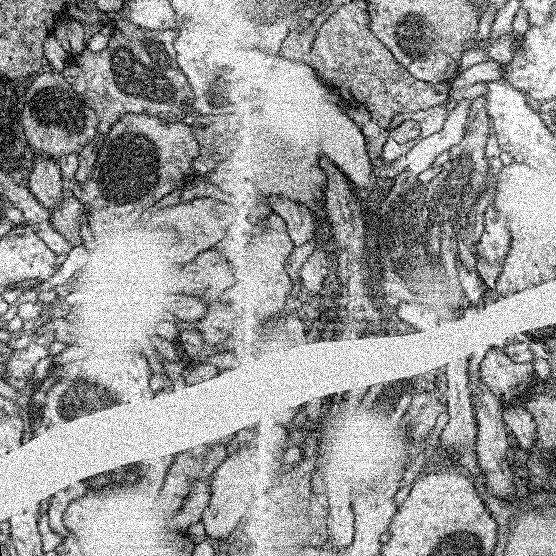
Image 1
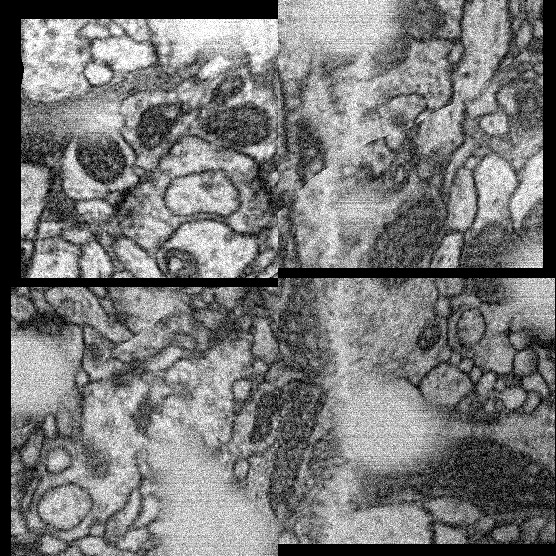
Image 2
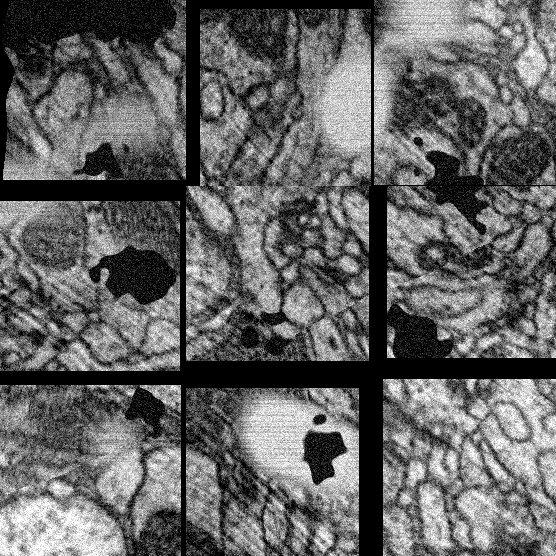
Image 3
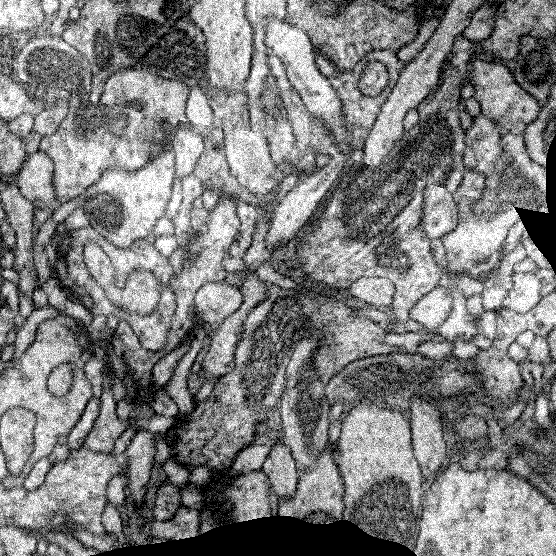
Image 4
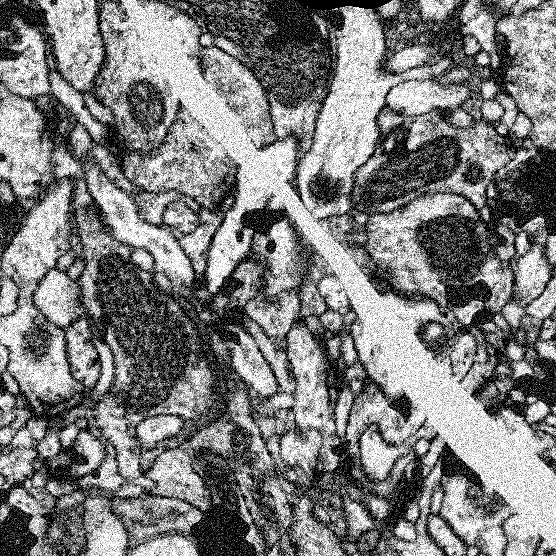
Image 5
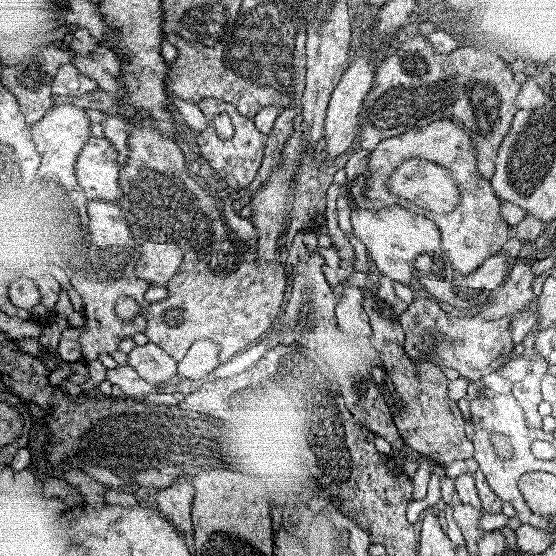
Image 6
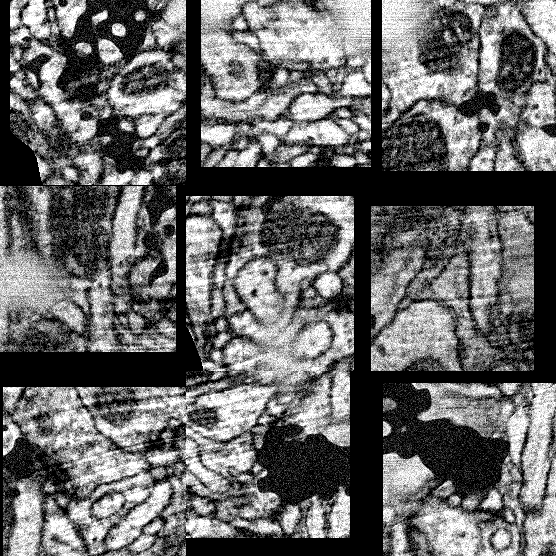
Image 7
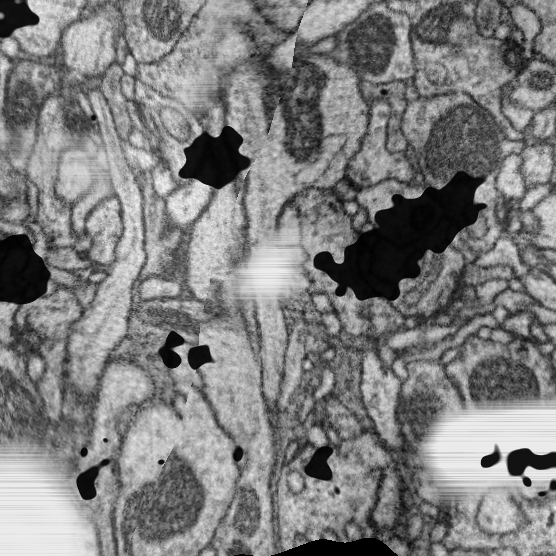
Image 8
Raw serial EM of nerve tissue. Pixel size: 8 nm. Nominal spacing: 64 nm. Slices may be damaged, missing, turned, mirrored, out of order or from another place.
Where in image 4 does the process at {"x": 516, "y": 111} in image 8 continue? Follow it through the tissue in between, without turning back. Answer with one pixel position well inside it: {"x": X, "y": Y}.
{"x": 22, "y": 126}

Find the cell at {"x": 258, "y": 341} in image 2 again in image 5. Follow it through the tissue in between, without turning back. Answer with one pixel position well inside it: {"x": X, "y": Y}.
{"x": 296, "y": 448}

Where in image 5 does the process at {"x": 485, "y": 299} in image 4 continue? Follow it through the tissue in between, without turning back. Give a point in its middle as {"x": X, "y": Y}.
{"x": 24, "y": 439}

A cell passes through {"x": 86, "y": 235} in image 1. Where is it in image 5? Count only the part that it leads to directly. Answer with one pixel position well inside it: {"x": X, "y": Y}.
{"x": 515, "y": 315}

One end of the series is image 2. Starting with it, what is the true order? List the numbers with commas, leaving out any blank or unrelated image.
2, 6, 3, 4, 5, 1, 7, 8

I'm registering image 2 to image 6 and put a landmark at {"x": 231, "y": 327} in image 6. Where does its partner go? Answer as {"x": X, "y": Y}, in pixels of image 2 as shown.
{"x": 367, "y": 367}

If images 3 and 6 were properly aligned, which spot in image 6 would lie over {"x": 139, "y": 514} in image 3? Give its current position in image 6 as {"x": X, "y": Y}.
{"x": 197, "y": 528}

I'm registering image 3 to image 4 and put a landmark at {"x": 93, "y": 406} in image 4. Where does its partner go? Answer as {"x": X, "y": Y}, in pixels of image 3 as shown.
{"x": 483, "y": 445}

